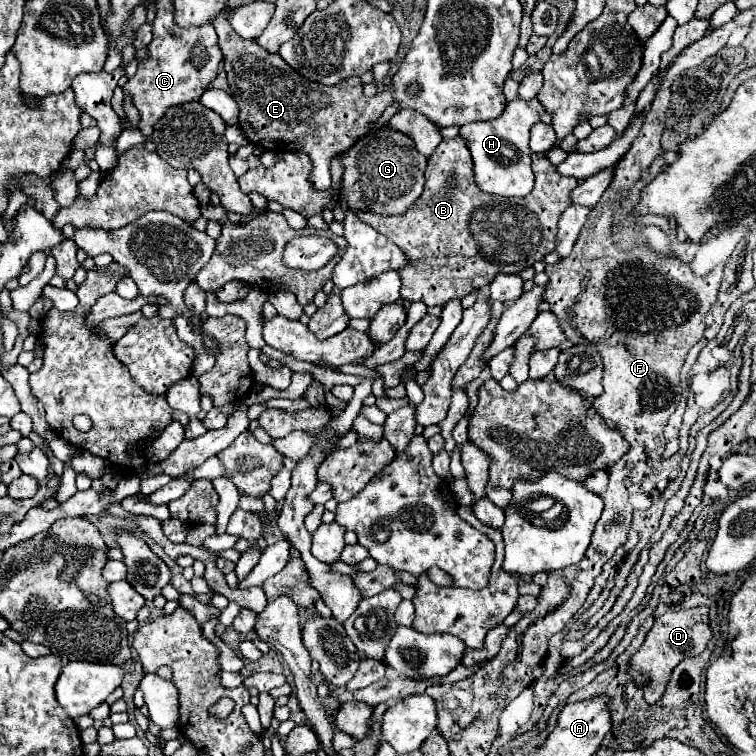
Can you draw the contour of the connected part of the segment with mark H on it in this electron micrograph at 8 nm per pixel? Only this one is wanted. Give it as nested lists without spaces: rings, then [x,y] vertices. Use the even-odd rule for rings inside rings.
[[[534,98],[530,102],[526,100],[512,100],[506,104],[504,112],[492,120],[492,122],[472,122],[472,124],[466,124],[460,128],[460,136],[466,140],[468,144],[468,150],[470,150],[470,156],[472,156],[472,162],[474,162],[474,184],[482,190],[482,192],[488,192],[488,194],[494,194],[494,196],[504,196],[504,198],[524,198],[532,192],[534,188],[534,174],[532,174],[532,168],[530,168],[530,146],[528,146],[528,140],[530,140],[530,128],[540,120],[540,116],[544,114],[544,106]]]

